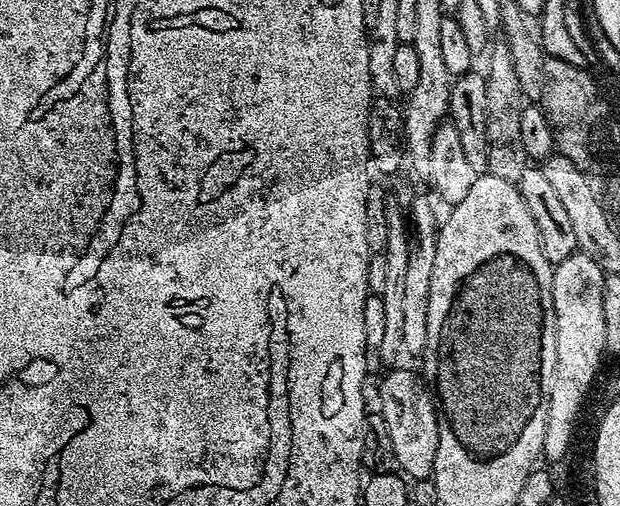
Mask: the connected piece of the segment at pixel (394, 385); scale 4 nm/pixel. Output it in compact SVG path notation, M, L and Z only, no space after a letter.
M393 368L383 380L382 378L379 380L379 393L382 395L380 416L390 431L397 468L411 480L428 479L432 474L438 451L435 398L419 372L414 373L404 368Z

